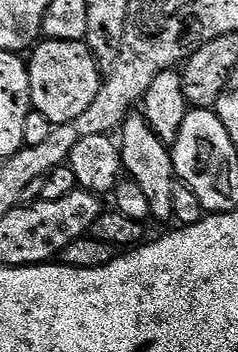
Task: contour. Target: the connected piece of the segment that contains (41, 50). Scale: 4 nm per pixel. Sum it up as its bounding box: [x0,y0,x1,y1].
[27,40,102,125]

